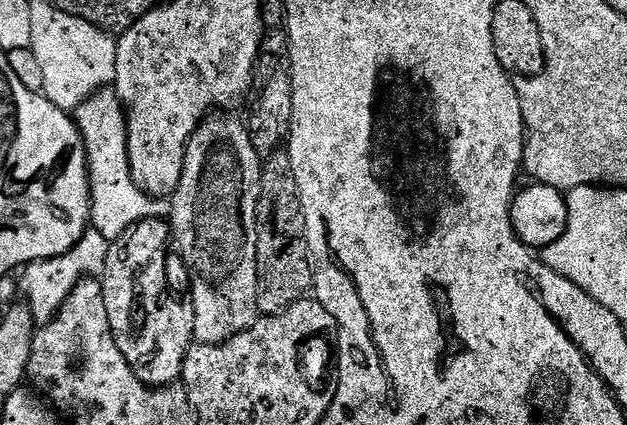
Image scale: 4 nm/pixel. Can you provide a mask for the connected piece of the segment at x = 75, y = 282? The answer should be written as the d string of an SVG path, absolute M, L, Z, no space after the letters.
M92 226L66 254L49 260L38 260L35 264L27 265L22 272L24 277L20 280L20 288L24 291L23 299L27 303L28 311L32 313L33 321L40 326L51 323L57 317L57 313L63 309L69 294L78 287L81 280L96 278L103 273L108 264L109 255L110 242Z

